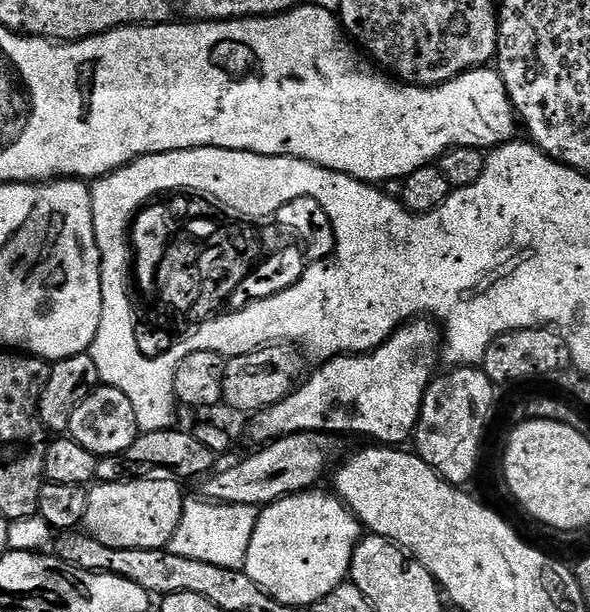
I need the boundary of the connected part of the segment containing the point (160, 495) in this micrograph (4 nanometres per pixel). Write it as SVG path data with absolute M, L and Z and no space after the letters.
M151 478L128 483L95 484L88 491L88 507L83 521L85 532L113 549L166 549L179 529L186 495L182 493L181 482L175 478Z

